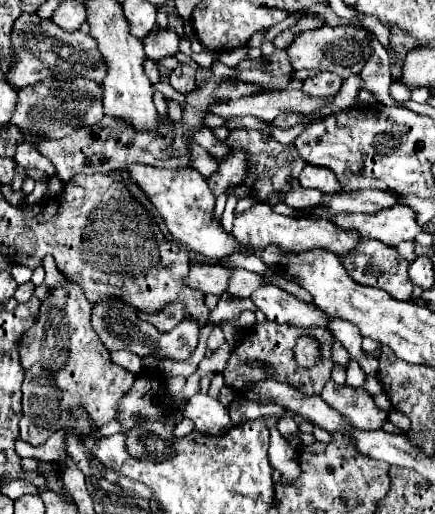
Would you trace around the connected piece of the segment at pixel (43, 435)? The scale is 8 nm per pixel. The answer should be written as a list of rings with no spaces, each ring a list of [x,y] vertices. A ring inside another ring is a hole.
[[[67,281],[65,287],[53,289],[47,301],[43,301],[37,327],[31,327],[29,335],[21,339],[21,365],[25,369],[25,381],[23,381],[23,417],[19,423],[19,435],[33,447],[43,445],[59,429],[73,427],[80,435],[88,436],[93,429],[113,421],[117,415],[115,407],[121,401],[121,395],[129,391],[135,379],[133,373],[111,363],[109,351],[105,349],[105,345],[99,341],[97,333],[91,327],[91,303],[85,299],[81,287],[77,287],[73,281]],[[79,407],[87,411],[87,417],[77,419],[75,415],[71,415],[71,409]]]

